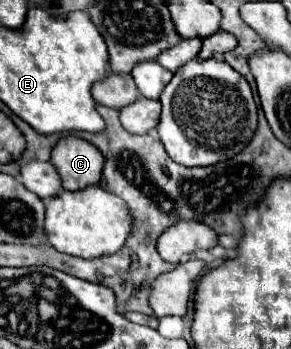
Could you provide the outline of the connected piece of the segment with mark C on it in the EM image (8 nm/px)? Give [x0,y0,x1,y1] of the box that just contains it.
[51,137,105,191]

